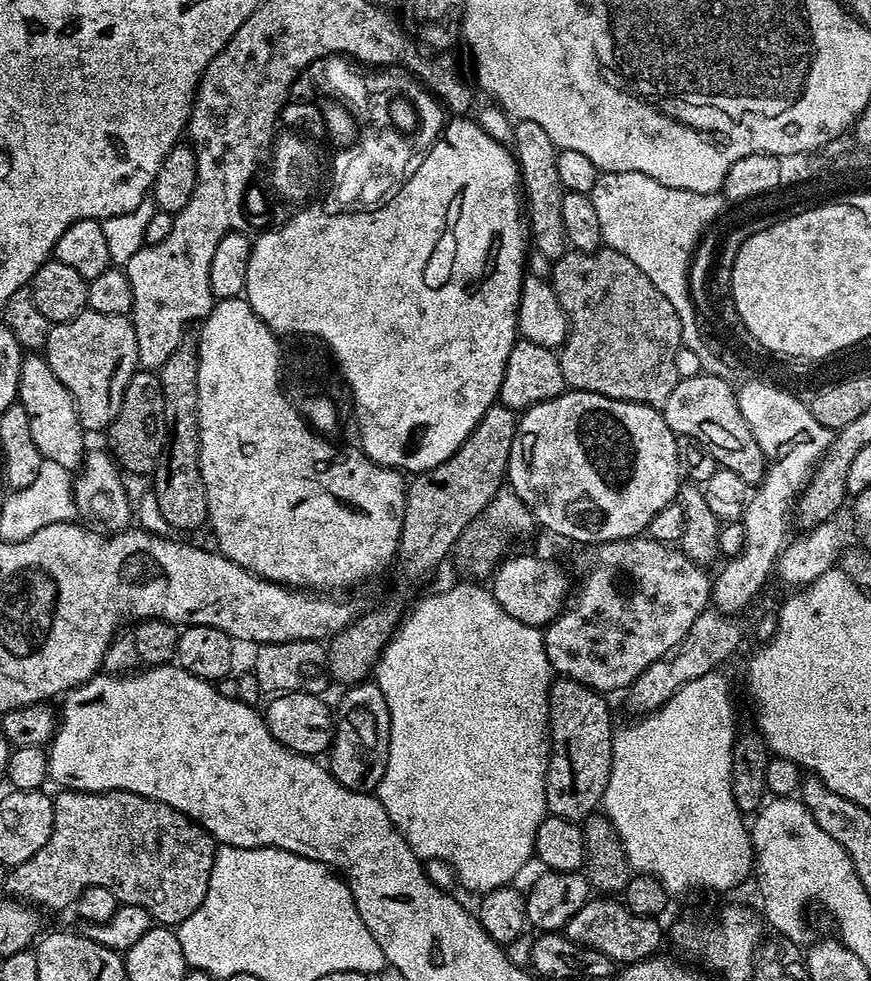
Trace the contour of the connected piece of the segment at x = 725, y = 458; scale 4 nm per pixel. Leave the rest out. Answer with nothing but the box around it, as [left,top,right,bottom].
[662,372,767,486]

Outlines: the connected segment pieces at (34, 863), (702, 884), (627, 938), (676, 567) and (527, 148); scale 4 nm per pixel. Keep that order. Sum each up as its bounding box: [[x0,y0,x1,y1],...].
[[4,790,217,926],[602,670,750,894],[563,898,666,965],[543,538,712,694],[510,120,570,262]]

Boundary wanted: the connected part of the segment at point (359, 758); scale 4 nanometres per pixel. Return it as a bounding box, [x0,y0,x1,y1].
[326,682,390,793]

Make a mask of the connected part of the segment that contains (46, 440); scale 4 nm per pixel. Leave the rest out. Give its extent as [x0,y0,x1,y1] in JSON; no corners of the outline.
[16,354,86,470]

